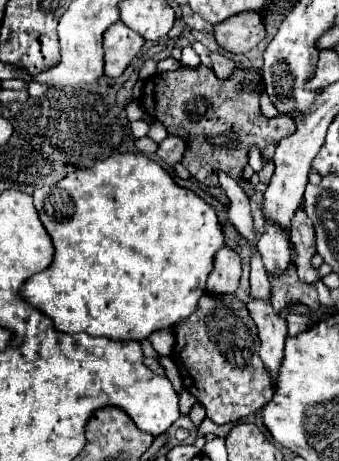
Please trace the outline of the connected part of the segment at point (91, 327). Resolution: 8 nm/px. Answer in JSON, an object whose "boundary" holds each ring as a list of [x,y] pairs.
{"boundary":[[[120,153],[112,155],[100,163],[96,163],[92,169],[76,169],[68,173],[64,179],[60,179],[56,185],[46,185],[40,189],[34,189],[34,207],[38,211],[38,217],[42,225],[46,227],[52,245],[54,245],[54,261],[50,263],[48,269],[32,275],[18,291],[20,297],[24,297],[26,303],[34,305],[42,313],[46,313],[52,321],[54,327],[62,333],[80,333],[86,331],[92,337],[108,337],[108,339],[120,339],[120,341],[140,341],[146,339],[152,331],[172,327],[180,319],[186,319],[190,313],[196,311],[196,303],[204,293],[206,279],[214,267],[214,255],[220,247],[224,247],[224,233],[216,221],[216,213],[210,205],[206,205],[196,193],[178,187],[174,179],[150,157],[144,153]]]}

